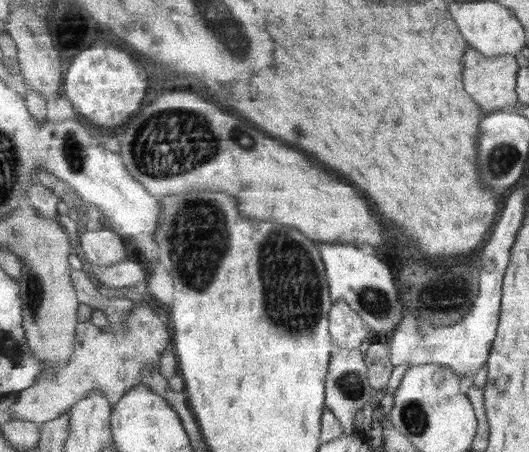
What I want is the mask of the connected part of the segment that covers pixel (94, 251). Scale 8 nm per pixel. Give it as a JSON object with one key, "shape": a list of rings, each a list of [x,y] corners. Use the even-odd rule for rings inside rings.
{"shape":[[[112,229],[81,232],[81,250],[87,261],[96,266],[112,266],[127,260],[123,238]]]}

